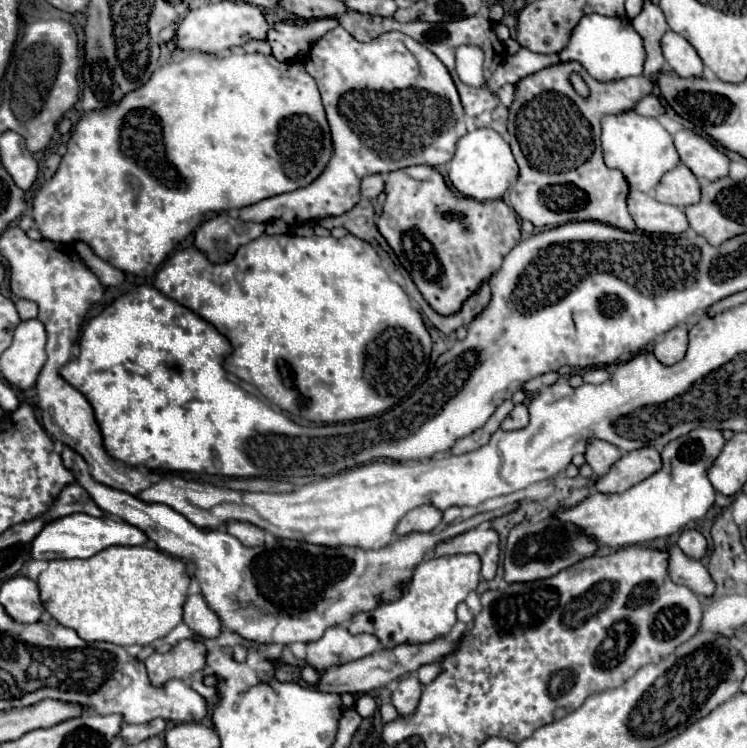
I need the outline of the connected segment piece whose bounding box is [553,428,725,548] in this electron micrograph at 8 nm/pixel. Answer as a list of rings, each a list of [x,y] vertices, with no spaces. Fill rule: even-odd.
[[[697,428],[665,446],[661,452],[663,468],[625,492],[603,494],[591,492],[579,504],[555,512],[553,516],[583,528],[599,546],[621,548],[665,538],[679,532],[687,522],[705,516],[715,500],[715,488],[707,478],[707,470],[721,452],[725,440],[715,428]]]

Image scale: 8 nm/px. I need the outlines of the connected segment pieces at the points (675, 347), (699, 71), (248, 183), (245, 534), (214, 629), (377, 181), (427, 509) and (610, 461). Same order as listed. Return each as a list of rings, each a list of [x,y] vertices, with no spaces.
[[[679,324],[673,330],[669,330],[661,338],[661,342],[657,342],[653,348],[655,358],[663,366],[677,364],[685,356],[685,352],[687,352],[687,328],[685,328],[685,324]]]
[[[667,30],[663,40],[663,56],[667,64],[683,78],[701,78],[703,76],[703,60],[699,58],[697,50],[677,32]]]
[[[191,54],[181,62],[171,62],[161,66],[153,72],[151,80],[137,88],[135,92],[129,92],[123,96],[123,100],[111,108],[105,108],[101,112],[87,112],[79,124],[75,126],[75,132],[67,144],[67,154],[61,158],[59,170],[55,176],[43,184],[43,188],[35,194],[33,200],[33,220],[43,234],[43,238],[53,242],[85,242],[101,260],[109,262],[111,266],[135,274],[135,276],[153,276],[161,262],[175,250],[179,242],[183,242],[189,234],[193,234],[203,222],[205,212],[223,212],[227,208],[243,208],[257,204],[259,200],[293,192],[299,188],[305,188],[313,180],[317,180],[327,166],[333,152],[331,132],[325,118],[325,110],[321,104],[321,96],[317,90],[315,80],[307,74],[303,62],[291,60],[291,62],[277,62],[273,56],[263,54],[227,54],[227,56],[213,56],[213,54]]]
[[[229,522],[227,532],[231,536],[235,536],[241,544],[247,544],[251,548],[265,544],[265,532],[253,524],[247,524],[247,522]]]
[[[189,596],[183,606],[183,622],[201,638],[211,640],[221,634],[221,620],[211,612],[201,596]]]
[[[371,174],[361,180],[361,196],[371,200],[377,198],[383,192],[383,176],[381,174]]]
[[[419,506],[407,512],[399,524],[395,534],[397,536],[407,536],[411,532],[433,532],[441,524],[441,512],[433,506]]]
[[[597,438],[589,440],[587,452],[585,452],[587,464],[593,468],[593,472],[597,476],[605,476],[621,456],[623,454],[621,454],[621,450],[617,446],[609,444],[605,440],[597,440]]]

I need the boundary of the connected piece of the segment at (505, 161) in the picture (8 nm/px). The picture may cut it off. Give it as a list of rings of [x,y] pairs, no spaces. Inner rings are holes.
[[[477,128],[467,132],[457,142],[457,152],[449,162],[449,180],[463,194],[475,200],[497,200],[501,198],[511,184],[519,178],[519,166],[515,164],[509,144],[493,128]]]

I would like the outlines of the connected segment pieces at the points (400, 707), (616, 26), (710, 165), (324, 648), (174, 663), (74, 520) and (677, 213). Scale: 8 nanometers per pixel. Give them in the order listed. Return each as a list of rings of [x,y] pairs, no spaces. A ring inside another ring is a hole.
[[[405,676],[397,684],[391,702],[397,708],[399,716],[411,716],[419,704],[419,698],[421,698],[421,682],[417,680],[417,676]]]
[[[583,16],[583,20],[575,26],[575,32],[571,32],[571,40],[563,52],[559,52],[561,60],[575,60],[581,62],[583,68],[601,82],[627,78],[627,76],[639,76],[643,72],[645,62],[645,50],[643,50],[643,38],[635,32],[631,22],[627,18],[609,18],[609,16]]]
[[[683,128],[675,134],[675,148],[681,156],[681,162],[697,178],[719,180],[723,176],[729,176],[729,158],[719,152],[705,136]]]
[[[331,626],[323,638],[307,644],[307,664],[313,668],[331,668],[331,664],[347,664],[361,660],[379,650],[379,640],[371,634],[349,634],[347,628]]]
[[[181,640],[175,644],[175,648],[167,654],[151,654],[145,660],[147,674],[151,684],[159,686],[167,680],[179,678],[187,680],[189,676],[197,674],[205,664],[205,646],[195,640]]]
[[[71,514],[71,516],[63,516],[57,520],[51,520],[43,526],[43,530],[33,538],[31,542],[31,560],[67,560],[67,558],[91,558],[93,554],[109,548],[109,546],[139,546],[145,544],[147,536],[119,520],[119,518],[111,518],[111,516],[103,516],[103,518],[93,518],[89,514]]]
[[[629,192],[627,206],[637,228],[647,234],[681,234],[689,228],[681,208],[661,204],[643,192]]]

